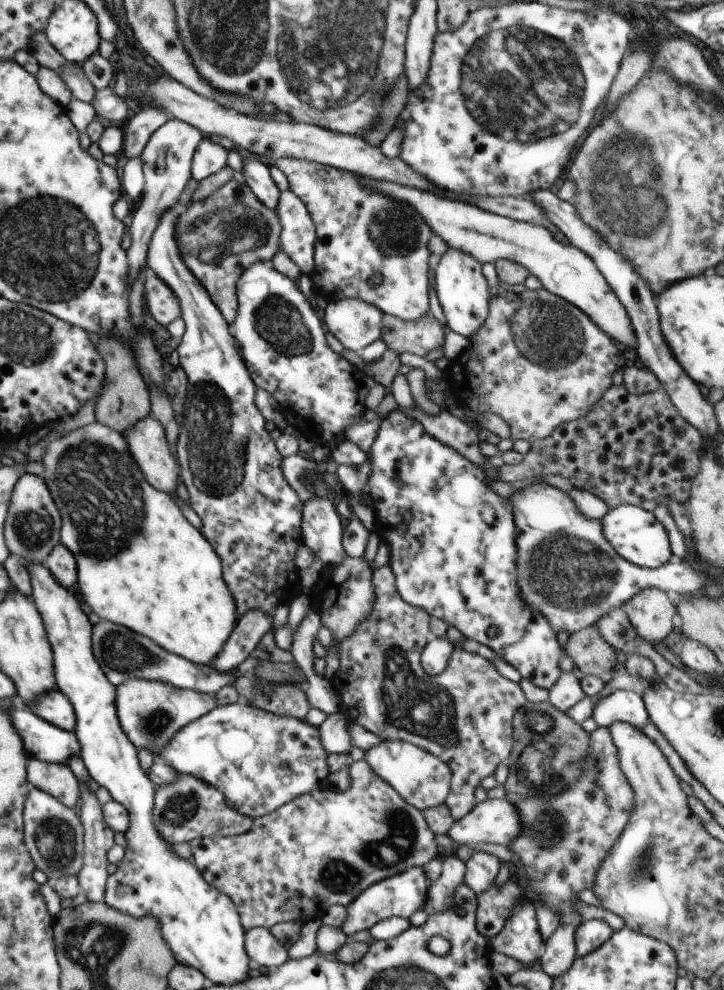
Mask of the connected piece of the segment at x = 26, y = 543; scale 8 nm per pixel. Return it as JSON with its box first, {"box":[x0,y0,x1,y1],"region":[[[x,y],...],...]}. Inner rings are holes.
{"box":[6,473,63,563],"region":[[[24,473],[22,478],[19,478],[19,482],[15,484],[14,494],[11,496],[10,514],[7,516],[6,538],[11,554],[16,554],[21,563],[24,560],[45,563],[47,557],[61,542],[63,518],[54,504],[56,504],[55,498],[52,500],[51,490],[42,476]]]}

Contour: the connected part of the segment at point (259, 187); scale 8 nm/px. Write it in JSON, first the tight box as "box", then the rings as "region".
{"box":[242,158,280,210],"region":[[[258,158],[243,159],[242,170],[245,184],[254,192],[254,196],[272,210],[276,210],[280,190],[271,178],[269,163]]]}

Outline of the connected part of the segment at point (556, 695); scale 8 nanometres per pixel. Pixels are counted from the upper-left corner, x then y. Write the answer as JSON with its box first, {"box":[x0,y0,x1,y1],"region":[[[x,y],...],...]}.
{"box":[547,672,586,712],"region":[[[574,672],[561,673],[556,684],[549,690],[547,701],[562,712],[568,712],[572,706],[586,698],[581,684]]]}

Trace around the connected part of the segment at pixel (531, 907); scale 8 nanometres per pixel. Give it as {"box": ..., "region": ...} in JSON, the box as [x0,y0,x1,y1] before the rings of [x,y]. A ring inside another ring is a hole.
{"box":[489,900,544,966],"region":[[[530,900],[518,904],[510,912],[502,932],[489,940],[491,950],[526,966],[540,960],[544,945],[538,928],[535,903]]]}

